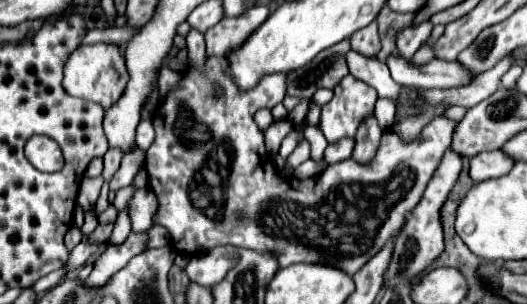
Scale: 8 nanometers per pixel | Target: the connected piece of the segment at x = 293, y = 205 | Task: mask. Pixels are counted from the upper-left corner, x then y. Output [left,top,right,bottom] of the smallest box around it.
[146,56,456,274]

